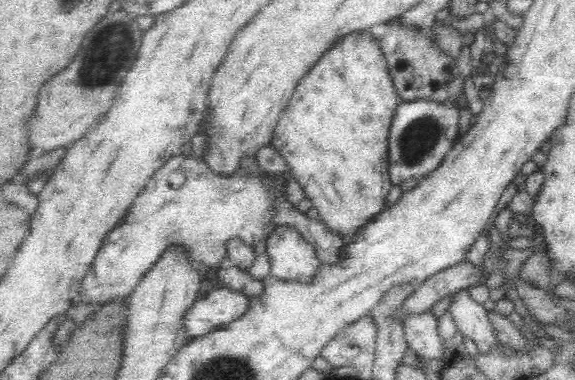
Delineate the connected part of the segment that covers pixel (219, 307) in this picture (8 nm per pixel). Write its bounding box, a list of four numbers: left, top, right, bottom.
[186,287,252,337]

